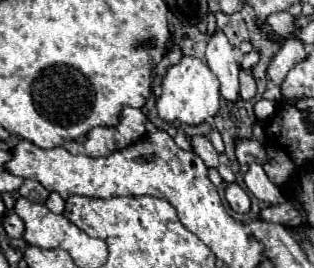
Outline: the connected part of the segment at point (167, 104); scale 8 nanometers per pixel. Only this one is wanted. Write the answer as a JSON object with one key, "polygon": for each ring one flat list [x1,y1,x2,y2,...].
{"polygon":[[184,55,180,63,170,65,164,81,162,81,162,95,156,101,158,115,168,121,168,123,188,123,188,125,198,125,206,121,208,117,214,117,220,109,220,83,218,77,210,71,206,63,202,63,198,57,188,57]]}

